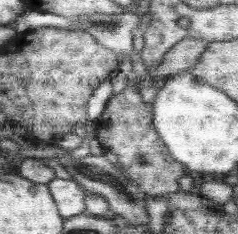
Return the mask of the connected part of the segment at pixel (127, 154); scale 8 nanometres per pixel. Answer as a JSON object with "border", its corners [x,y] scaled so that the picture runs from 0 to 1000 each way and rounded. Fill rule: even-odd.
{"border":[[[534,359],[508,397],[458,419],[441,474],[403,513],[403,585],[441,641],[492,667],[492,701],[513,739],[613,833],[735,829],[756,816],[748,774],[790,726],[761,692],[735,684],[693,628],[639,530],[634,479],[597,432],[592,397],[567,385],[584,385],[567,376],[567,359]]]}

